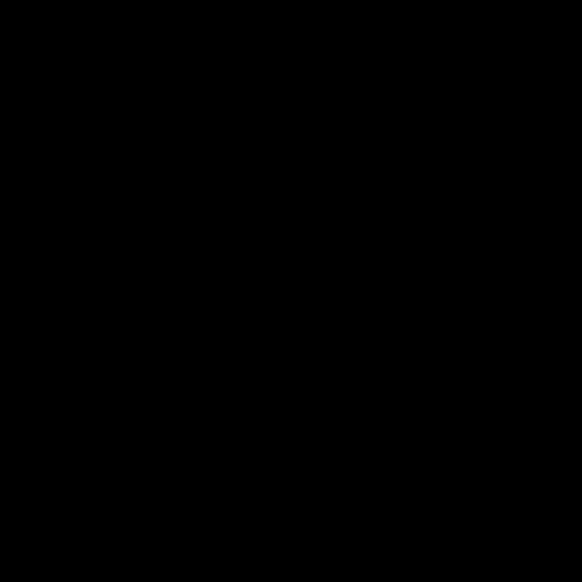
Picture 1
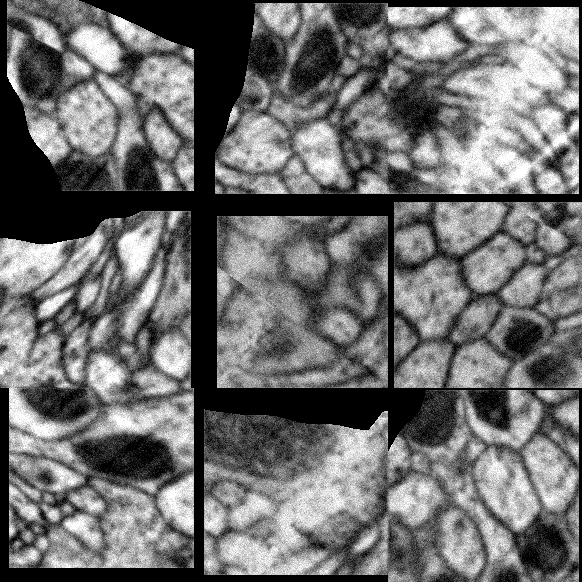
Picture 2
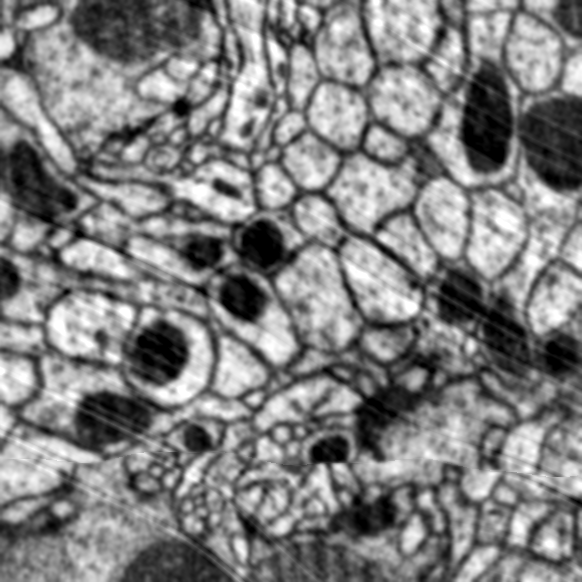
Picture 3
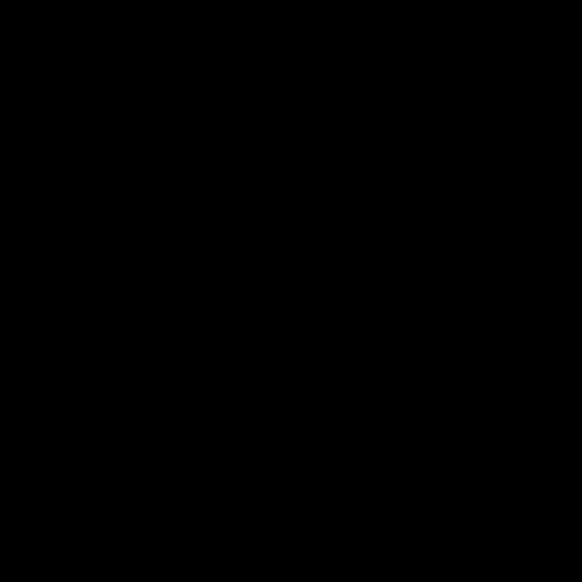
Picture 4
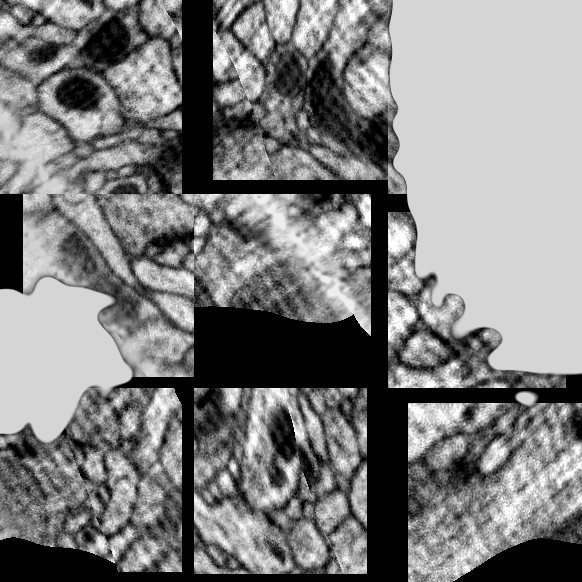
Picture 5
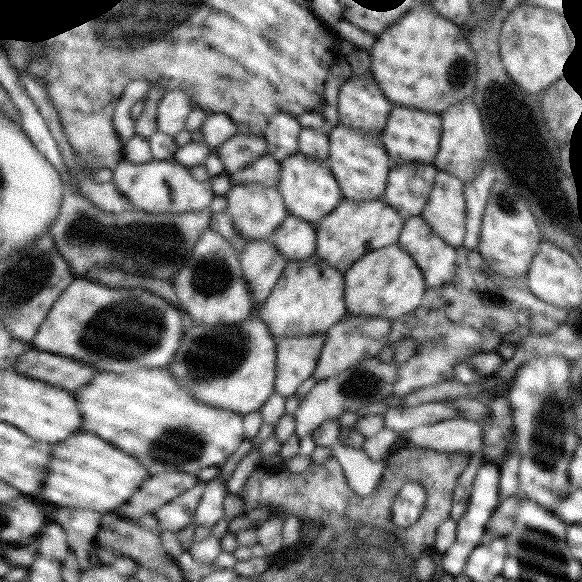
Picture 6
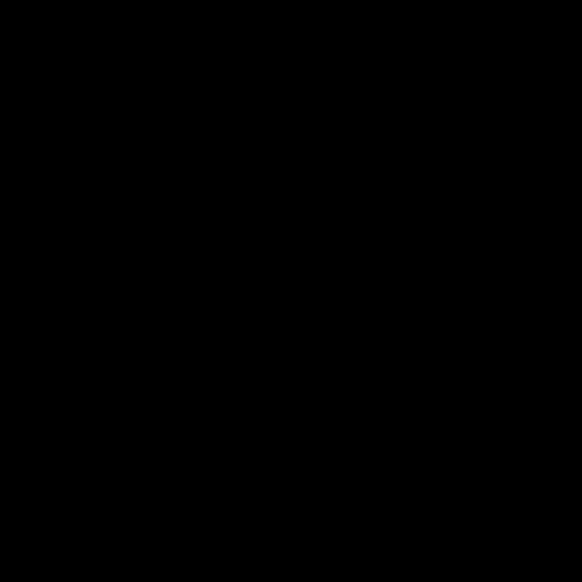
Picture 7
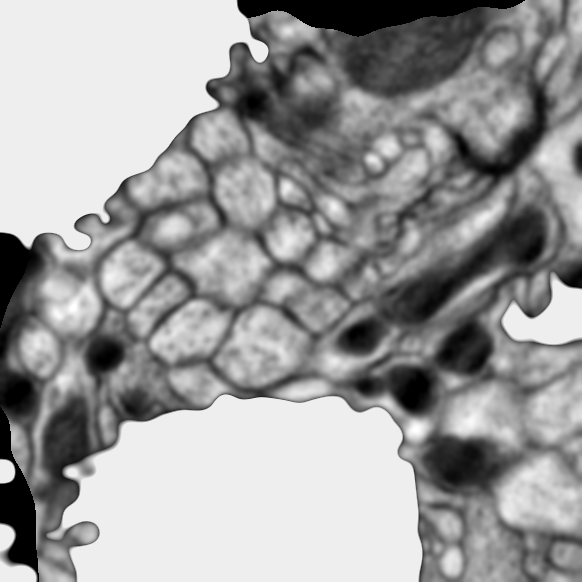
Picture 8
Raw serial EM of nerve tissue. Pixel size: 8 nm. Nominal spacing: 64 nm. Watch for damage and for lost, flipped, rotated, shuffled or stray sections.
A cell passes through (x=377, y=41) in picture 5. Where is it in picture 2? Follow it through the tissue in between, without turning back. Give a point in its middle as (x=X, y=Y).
(x=415, y=499)

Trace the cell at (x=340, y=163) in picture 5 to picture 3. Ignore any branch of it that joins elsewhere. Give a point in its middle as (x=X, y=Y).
(x=526, y=401)

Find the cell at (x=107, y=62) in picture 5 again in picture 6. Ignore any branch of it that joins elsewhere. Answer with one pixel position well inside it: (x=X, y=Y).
(x=262, y=267)

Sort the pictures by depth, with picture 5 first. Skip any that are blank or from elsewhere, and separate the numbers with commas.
5, 3, 2, 8, 6

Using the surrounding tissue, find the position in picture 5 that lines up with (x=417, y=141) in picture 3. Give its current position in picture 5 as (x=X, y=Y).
(x=467, y=346)

